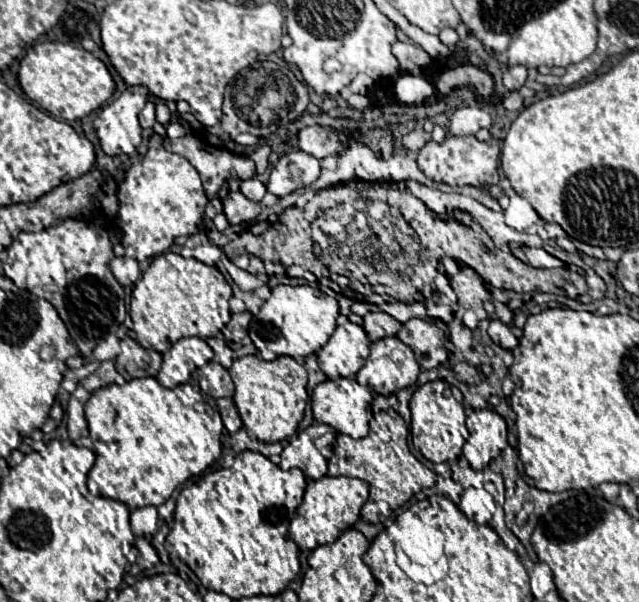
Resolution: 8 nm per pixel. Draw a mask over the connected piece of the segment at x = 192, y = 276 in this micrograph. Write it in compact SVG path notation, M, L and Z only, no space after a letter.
M172 251L162 253L152 259L150 267L132 289L130 317L136 341L146 349L164 353L182 337L216 337L231 319L229 300L232 295L232 287L216 267Z

